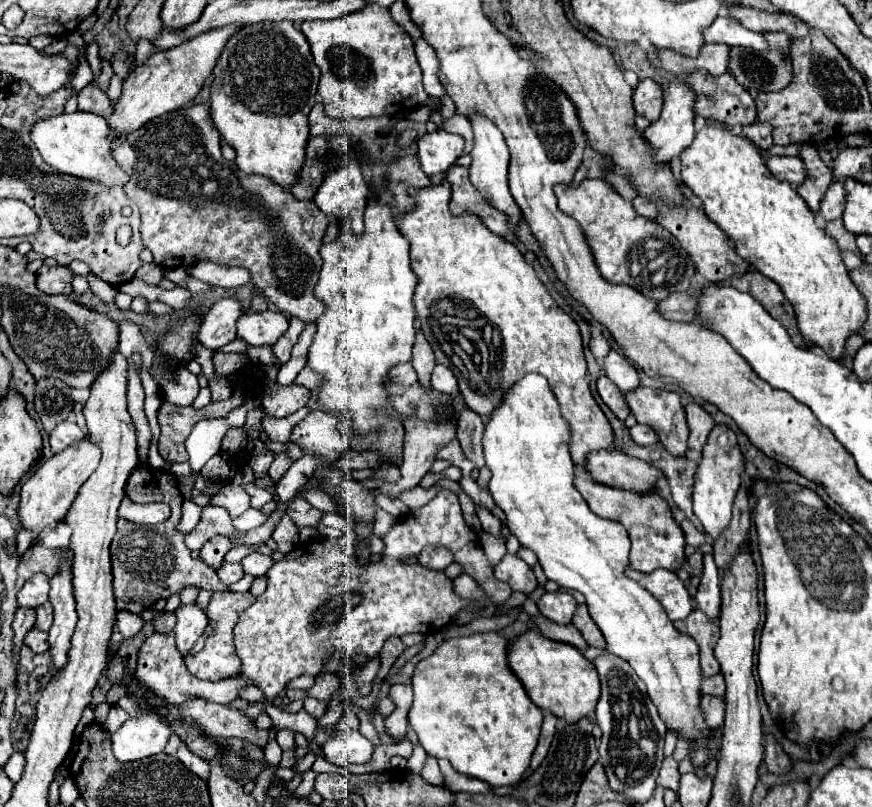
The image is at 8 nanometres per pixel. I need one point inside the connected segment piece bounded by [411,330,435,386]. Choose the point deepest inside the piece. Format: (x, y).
(423, 359)

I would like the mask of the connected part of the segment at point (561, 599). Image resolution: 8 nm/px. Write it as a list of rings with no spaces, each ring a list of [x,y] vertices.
[[[545,592],[537,606],[545,618],[563,626],[571,624],[571,618],[577,610],[577,602],[569,592]]]

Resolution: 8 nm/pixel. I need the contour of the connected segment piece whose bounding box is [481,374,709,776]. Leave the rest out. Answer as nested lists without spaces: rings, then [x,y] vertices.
[[[525,374],[519,382],[515,382],[503,396],[501,404],[489,414],[489,420],[485,422],[485,430],[483,430],[483,438],[481,438],[481,444],[483,444],[483,456],[485,456],[485,466],[491,470],[491,480],[489,480],[489,492],[495,500],[495,504],[505,512],[507,516],[507,528],[511,530],[513,536],[517,536],[517,540],[521,542],[521,546],[533,550],[539,558],[539,564],[545,572],[545,576],[549,580],[555,580],[561,588],[565,590],[577,590],[585,596],[585,602],[589,606],[589,614],[591,618],[595,620],[595,624],[599,626],[599,630],[603,632],[605,640],[607,640],[607,650],[615,656],[621,656],[623,660],[627,660],[631,664],[631,668],[635,670],[635,674],[645,682],[647,686],[647,694],[649,698],[653,700],[653,704],[657,706],[659,710],[659,716],[663,718],[663,722],[667,724],[667,728],[671,730],[677,730],[681,736],[689,738],[691,740],[691,748],[695,750],[693,754],[693,764],[697,766],[695,772],[697,774],[705,774],[705,762],[707,762],[707,746],[705,746],[705,740],[703,736],[709,734],[709,728],[705,726],[703,722],[703,714],[701,714],[701,708],[699,708],[699,688],[701,688],[701,668],[699,668],[699,648],[695,644],[695,640],[683,632],[677,632],[673,628],[673,622],[667,618],[665,610],[661,608],[661,604],[645,590],[641,588],[635,580],[631,578],[625,578],[623,576],[623,570],[627,568],[627,560],[629,560],[629,536],[625,532],[625,528],[621,528],[621,524],[613,522],[613,520],[605,520],[605,518],[597,518],[593,512],[589,512],[589,506],[585,504],[585,500],[581,500],[581,494],[577,492],[577,488],[573,488],[573,476],[575,476],[575,466],[573,466],[573,460],[569,456],[569,450],[567,450],[567,440],[569,440],[569,426],[565,424],[565,420],[561,420],[561,412],[557,408],[557,400],[553,396],[553,392],[549,390],[547,386],[547,380],[541,376],[541,374]]]

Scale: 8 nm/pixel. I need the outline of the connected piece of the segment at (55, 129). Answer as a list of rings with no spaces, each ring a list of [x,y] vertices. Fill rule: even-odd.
[[[73,112],[73,114],[59,114],[59,116],[49,116],[33,124],[31,128],[31,140],[37,146],[41,158],[55,168],[57,172],[73,174],[79,178],[87,180],[97,180],[103,186],[113,186],[113,184],[125,184],[127,176],[113,164],[109,150],[113,140],[107,138],[107,124],[105,118],[89,112]]]

